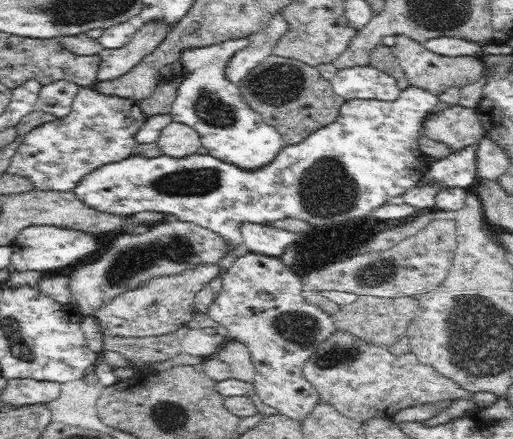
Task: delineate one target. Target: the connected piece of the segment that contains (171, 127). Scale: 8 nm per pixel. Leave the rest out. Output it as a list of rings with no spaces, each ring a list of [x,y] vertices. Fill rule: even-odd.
[[[174,121],[163,129],[157,144],[164,155],[174,158],[196,154],[201,146],[196,131]]]

